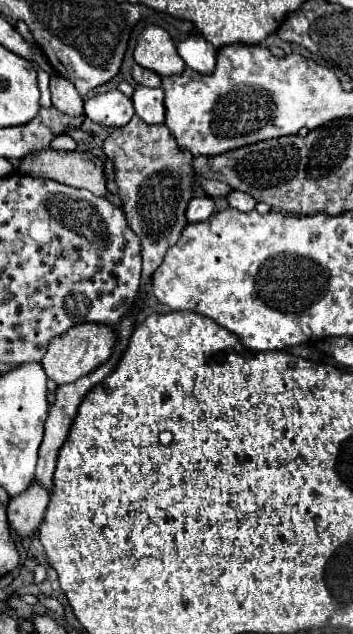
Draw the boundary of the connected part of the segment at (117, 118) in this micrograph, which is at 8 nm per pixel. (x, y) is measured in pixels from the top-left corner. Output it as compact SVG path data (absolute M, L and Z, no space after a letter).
M119 89L95 95L85 101L85 113L91 121L103 127L121 127L131 121L135 115L133 101L125 97Z

